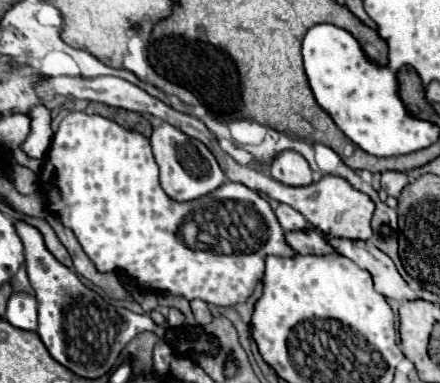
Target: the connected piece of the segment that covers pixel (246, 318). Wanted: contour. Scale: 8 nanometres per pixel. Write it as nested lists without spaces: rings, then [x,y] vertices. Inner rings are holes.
[[[258,283],[256,289],[254,290],[254,293],[249,297],[248,301],[246,301],[246,303],[238,310],[241,319],[247,324],[250,322],[254,304],[260,298],[262,289],[262,283]]]

